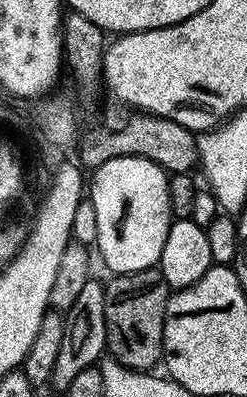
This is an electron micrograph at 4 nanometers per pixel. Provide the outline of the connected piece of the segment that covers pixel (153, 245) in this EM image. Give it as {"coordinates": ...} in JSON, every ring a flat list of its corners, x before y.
{"coordinates":[[137,157,109,158,102,166,92,170,93,193,98,237,95,249,101,252,110,274,134,273,154,268,161,260,163,243,167,243,167,231,174,220,169,206,170,174,149,159]]}

